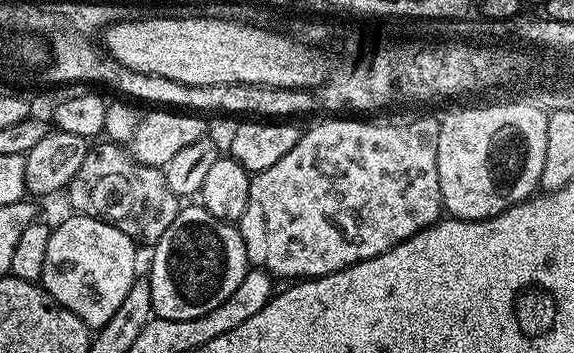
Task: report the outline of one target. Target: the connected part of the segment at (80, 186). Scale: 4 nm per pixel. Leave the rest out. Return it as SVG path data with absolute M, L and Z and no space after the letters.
M104 144L90 148L75 179L71 179L67 190L69 205L73 208L70 210L83 217L99 217L132 241L156 243L163 231L175 223L179 198L167 187L164 172L158 166L141 165L120 144Z

